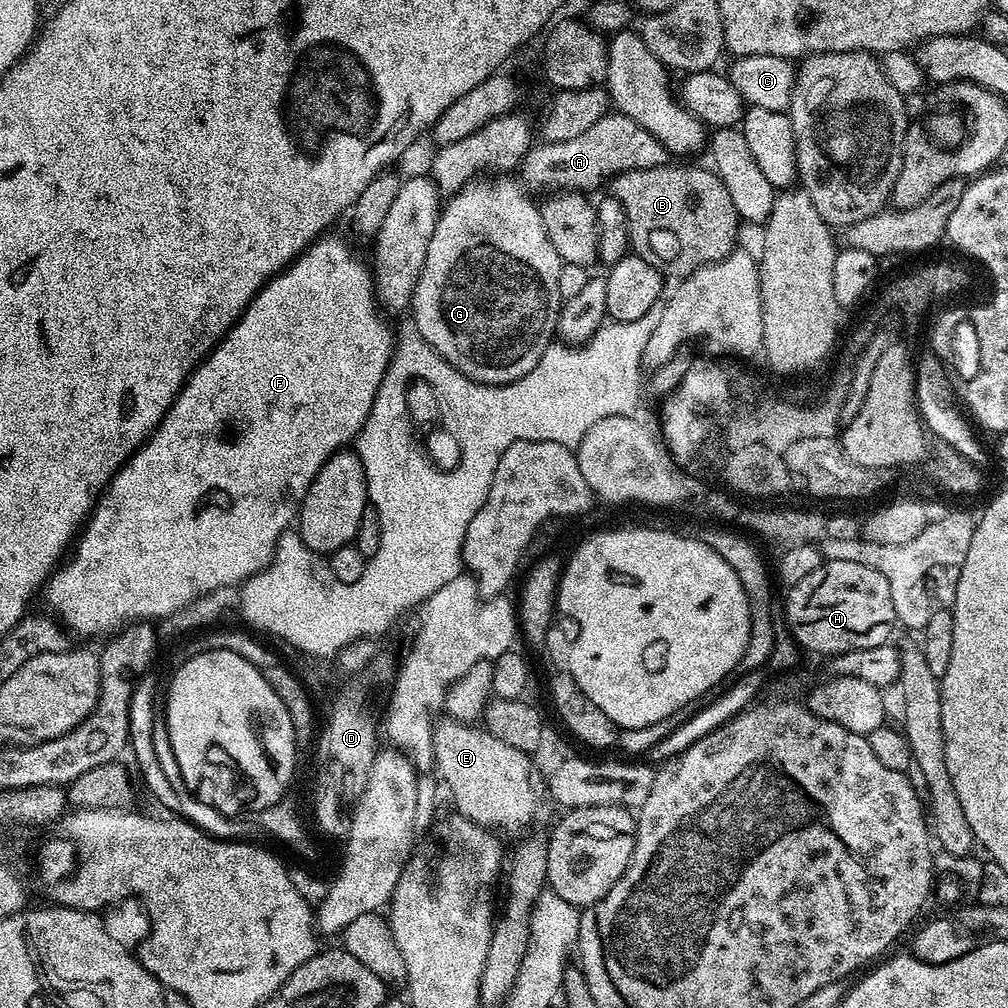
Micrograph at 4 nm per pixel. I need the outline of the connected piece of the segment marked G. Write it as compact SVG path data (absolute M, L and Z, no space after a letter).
M496 174L491 178L477 178L471 180L466 187L458 192L451 193L447 197L446 203L441 207L440 217L434 226L434 235L430 238L430 246L426 250L426 262L422 266L422 274L418 274L418 282L412 291L412 303L410 305L411 323L426 338L426 342L439 356L446 358L450 366L454 366L462 374L466 374L472 380L477 380L479 384L509 384L534 370L538 366L538 358L548 349L548 345L553 343L557 335L557 324L559 322L559 312L562 305L558 294L558 270L561 266L561 258L558 250L550 246L550 238L542 226L540 209L526 193L520 189L519 179L511 180L513 177L508 174Z

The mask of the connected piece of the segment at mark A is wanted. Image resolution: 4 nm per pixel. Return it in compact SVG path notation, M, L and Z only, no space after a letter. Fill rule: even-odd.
M613 111L607 116L598 118L598 122L594 122L594 126L590 126L590 130L586 130L586 134L578 134L578 138L566 138L566 142L537 143L525 154L524 163L520 165L518 172L521 177L532 176L532 180L536 184L544 184L548 180L552 190L571 190L588 194L591 193L591 188L598 187L603 180L611 181L622 172L662 166L669 163L669 160L670 153L666 150L666 146L662 146L662 142L658 142L658 138L654 138L654 134L650 134L650 130L638 126L638 122L634 122L634 118L626 118L621 112Z

